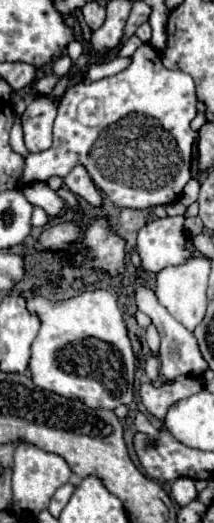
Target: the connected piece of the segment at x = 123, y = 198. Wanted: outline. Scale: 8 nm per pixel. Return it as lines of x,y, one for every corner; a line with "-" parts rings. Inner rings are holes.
142,46
132,54
132,64
120,74
104,78
100,82
84,82
66,90
58,106
58,116
52,132
54,142
50,150
26,156
22,176
16,180
16,186
46,182
52,176
64,178
76,164
82,164
90,170
94,184
116,206
144,210
158,204
172,204
180,198
182,188
192,178
192,144
196,142
198,132
190,128
190,120
196,116
196,104
198,100
192,78
180,70
174,72
164,68
160,54
154,48

